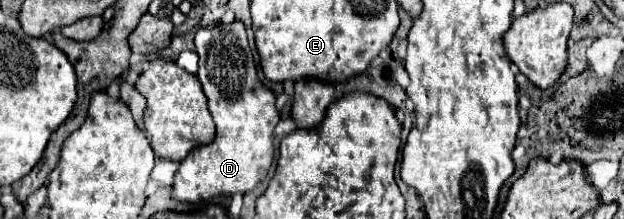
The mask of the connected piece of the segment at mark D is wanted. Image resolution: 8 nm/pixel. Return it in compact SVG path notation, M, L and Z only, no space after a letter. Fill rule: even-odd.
M242 21L200 27L194 43L196 53L200 55L200 71L196 77L208 97L208 109L216 123L216 137L212 143L192 149L174 177L172 197L188 203L198 203L200 199L208 201L216 195L252 191L272 167L272 131L280 121L274 93L262 85L256 75L254 57Z

